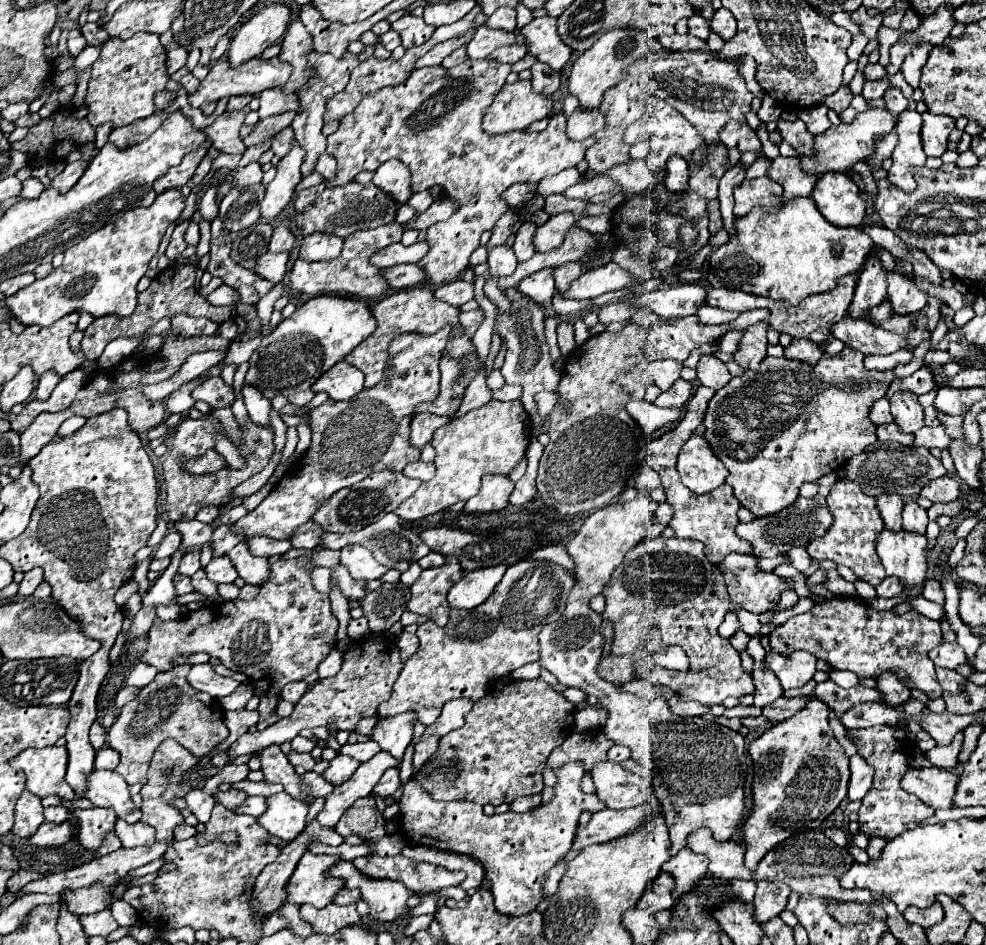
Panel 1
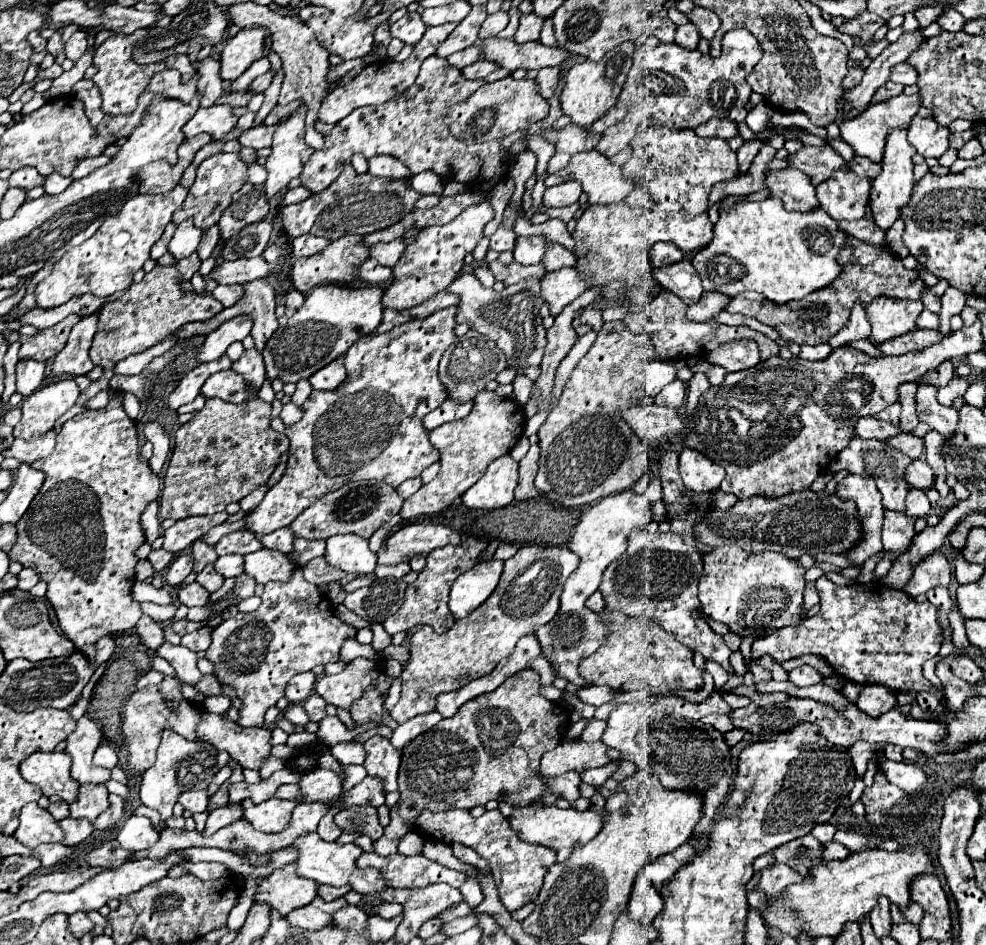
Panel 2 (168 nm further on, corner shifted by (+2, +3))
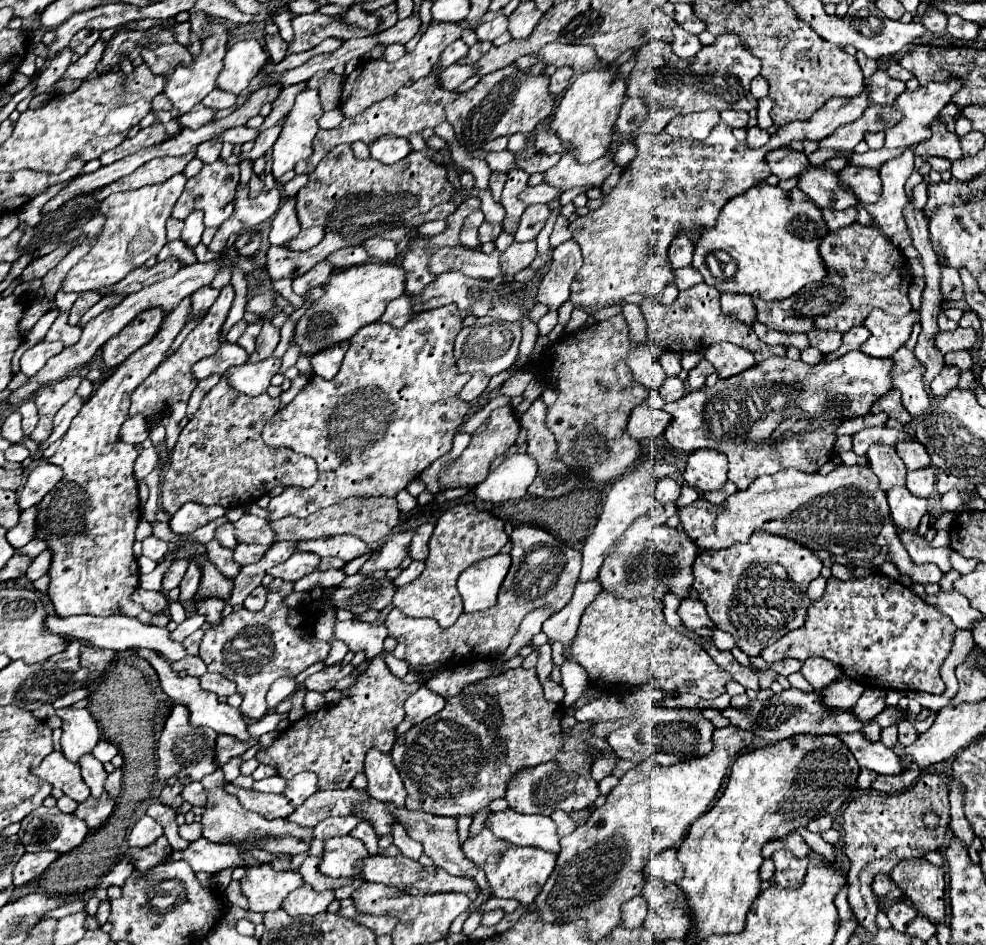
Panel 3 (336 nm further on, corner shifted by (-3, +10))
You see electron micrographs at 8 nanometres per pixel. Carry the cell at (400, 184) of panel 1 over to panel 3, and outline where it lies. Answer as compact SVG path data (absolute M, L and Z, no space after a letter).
M380 137L376 143L370 145L370 157L386 165L404 159L410 151L410 143L400 137Z

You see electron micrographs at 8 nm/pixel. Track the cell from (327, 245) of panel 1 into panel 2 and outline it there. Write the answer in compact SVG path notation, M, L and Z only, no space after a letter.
M303 234L293 238L291 246L293 246L295 258L307 258L311 254L317 254L319 250L325 250L329 246L329 240L321 236L313 236L313 234Z

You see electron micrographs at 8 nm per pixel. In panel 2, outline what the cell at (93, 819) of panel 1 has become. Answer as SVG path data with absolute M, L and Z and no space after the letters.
M85 784L79 788L79 798L75 804L71 804L71 816L75 818L87 818L95 822L95 818L109 808L107 800L109 792L103 784Z

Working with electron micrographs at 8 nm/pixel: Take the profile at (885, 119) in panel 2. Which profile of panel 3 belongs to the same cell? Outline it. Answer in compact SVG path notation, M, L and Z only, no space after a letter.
M950 81L950 83L930 83L930 85L924 85L924 87L918 87L916 91L908 91L906 89L902 95L898 95L896 101L894 101L894 107L898 107L898 111L902 111L902 119L900 119L900 123L894 123L892 127L884 129L884 133L886 133L884 147L886 149L910 147L910 145L916 145L922 139L928 139L930 137L928 125L938 117L940 109L950 103L952 95L958 89L960 89L960 83Z

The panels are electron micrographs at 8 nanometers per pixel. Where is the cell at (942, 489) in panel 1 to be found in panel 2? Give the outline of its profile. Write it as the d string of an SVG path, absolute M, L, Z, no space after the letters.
M911 460L909 466L905 468L905 480L909 482L909 486L925 490L933 486L933 470L925 460Z

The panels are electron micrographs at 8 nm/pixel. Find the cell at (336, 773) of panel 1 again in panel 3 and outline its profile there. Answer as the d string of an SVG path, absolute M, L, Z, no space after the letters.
M298 773L296 777L292 777L288 781L288 787L284 789L284 795L294 807L298 807L310 795L314 795L316 791L318 791L318 775L314 775L314 773Z

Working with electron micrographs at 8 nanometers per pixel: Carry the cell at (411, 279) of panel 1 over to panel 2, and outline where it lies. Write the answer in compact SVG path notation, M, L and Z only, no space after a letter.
M367 258L359 268L357 268L357 276L369 284L379 284L383 286L385 282L389 282L393 278L393 270L381 266L379 262L375 262L373 258Z

